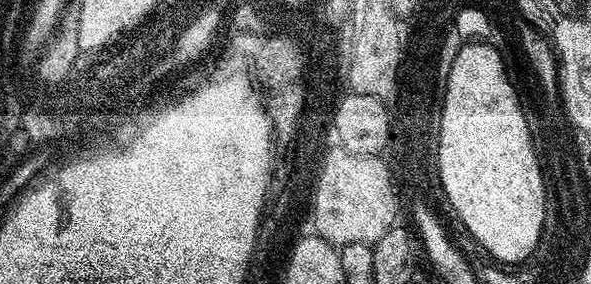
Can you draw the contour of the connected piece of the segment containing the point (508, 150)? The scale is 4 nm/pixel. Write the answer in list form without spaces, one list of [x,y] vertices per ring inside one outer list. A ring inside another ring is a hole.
[[[469,43],[462,46],[450,67],[444,104],[444,135],[438,149],[439,174],[453,211],[459,217],[459,222],[468,228],[474,241],[481,245],[483,252],[493,257],[489,257],[493,262],[528,261],[535,252],[532,247],[534,227],[540,225],[536,209],[540,195],[544,192],[546,177],[536,158],[530,131],[523,118],[522,107],[519,106],[516,86],[509,76],[503,55],[488,44]]]

